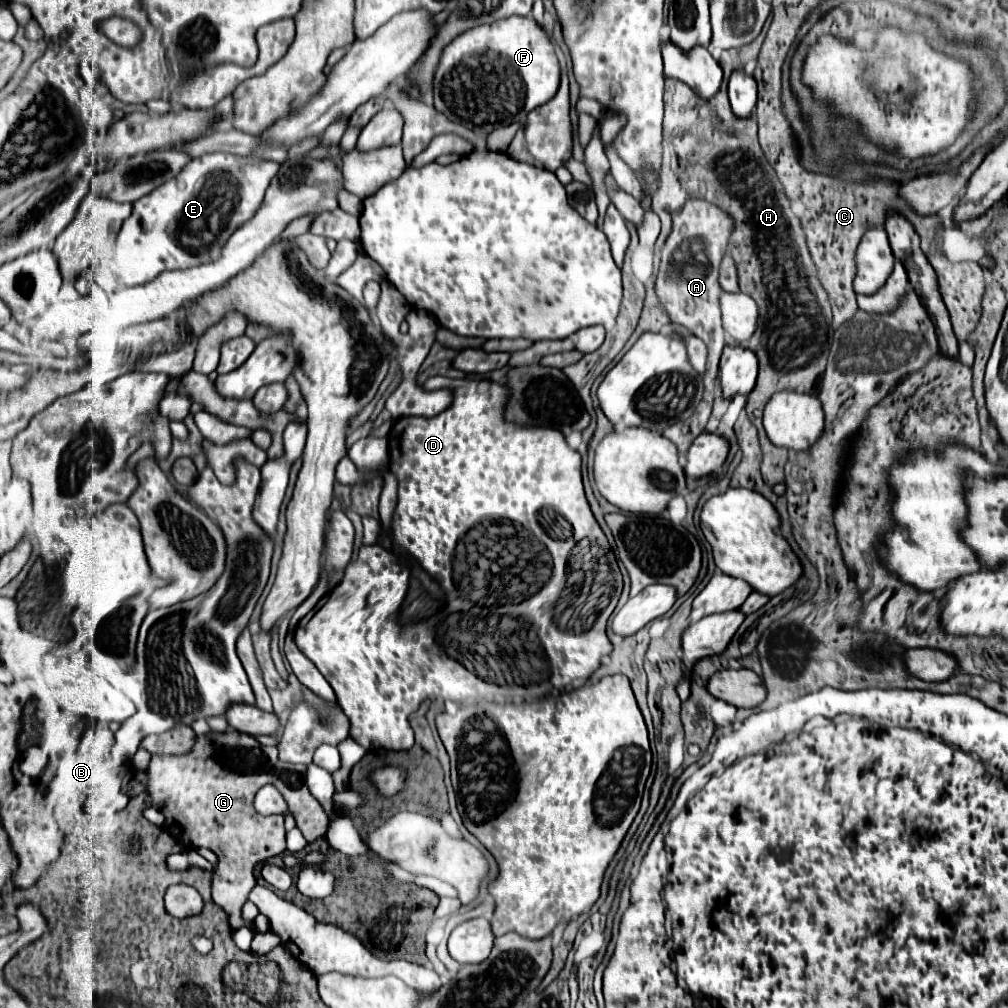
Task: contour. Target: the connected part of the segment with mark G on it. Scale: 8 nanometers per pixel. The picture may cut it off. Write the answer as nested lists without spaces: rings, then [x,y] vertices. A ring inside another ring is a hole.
[[[177,723],[171,731],[161,735],[145,737],[141,747],[147,747],[149,753],[177,755],[153,755],[147,767],[145,783],[129,781],[123,789],[129,797],[147,793],[155,807],[165,815],[163,829],[167,829],[169,835],[175,837],[183,847],[207,847],[217,855],[219,863],[213,875],[213,901],[229,913],[231,925],[237,929],[251,925],[249,921],[241,919],[241,905],[247,901],[247,893],[255,885],[253,867],[259,861],[267,861],[269,857],[287,849],[284,816],[255,813],[253,793],[267,783],[275,783],[293,813],[297,813],[297,821],[307,843],[325,837],[329,817],[319,801],[309,793],[305,775],[307,767],[283,763],[277,757],[277,747],[263,747],[255,737],[241,731],[209,731],[207,735],[197,735],[195,743],[193,737],[193,729],[185,723]]]

